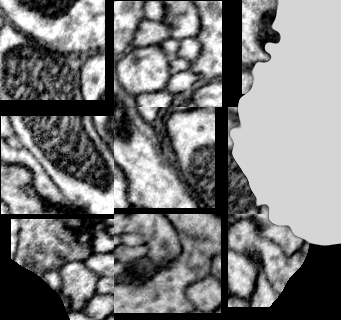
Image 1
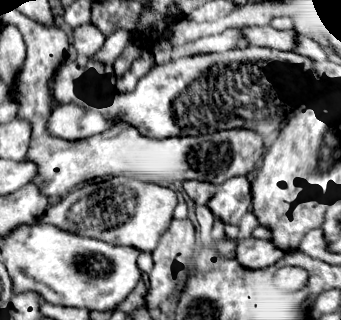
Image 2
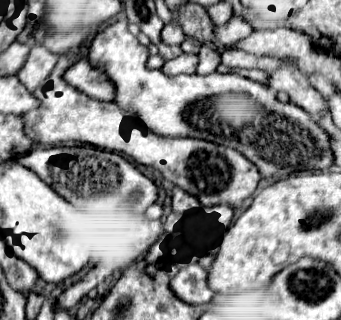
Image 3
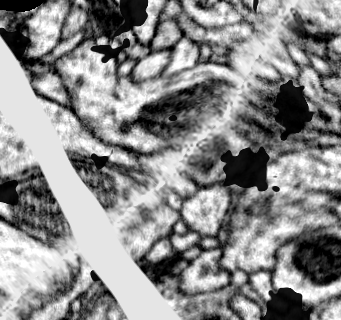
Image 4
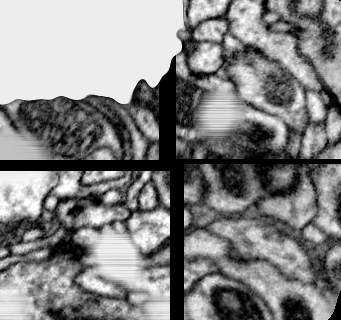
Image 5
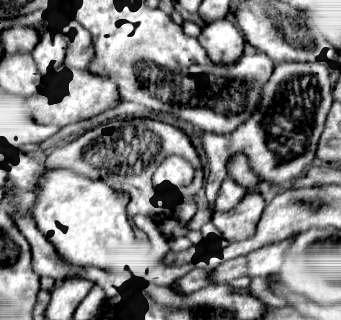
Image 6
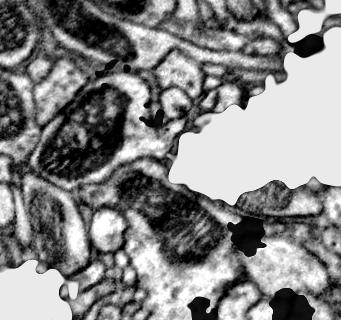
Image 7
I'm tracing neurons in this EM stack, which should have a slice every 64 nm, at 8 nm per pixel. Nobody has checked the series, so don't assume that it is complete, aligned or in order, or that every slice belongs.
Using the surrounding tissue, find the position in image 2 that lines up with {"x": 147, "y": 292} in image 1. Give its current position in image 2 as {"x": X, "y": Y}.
{"x": 45, "y": 82}

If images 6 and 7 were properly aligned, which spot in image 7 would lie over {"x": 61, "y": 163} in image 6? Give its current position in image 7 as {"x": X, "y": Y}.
{"x": 306, "y": 205}

